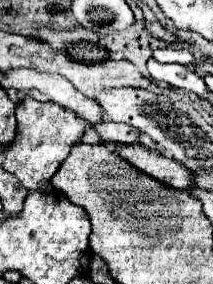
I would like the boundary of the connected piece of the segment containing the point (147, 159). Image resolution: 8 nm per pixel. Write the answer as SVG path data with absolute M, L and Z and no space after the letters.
M135 144L135 146L109 146L109 148L113 148L119 156L123 156L129 164L139 168L141 172L149 174L151 178L157 178L159 182L163 182L171 188L187 190L189 186L195 184L195 180L193 180L195 176L187 166L183 166L177 160L165 158L157 152L151 152L141 144Z

